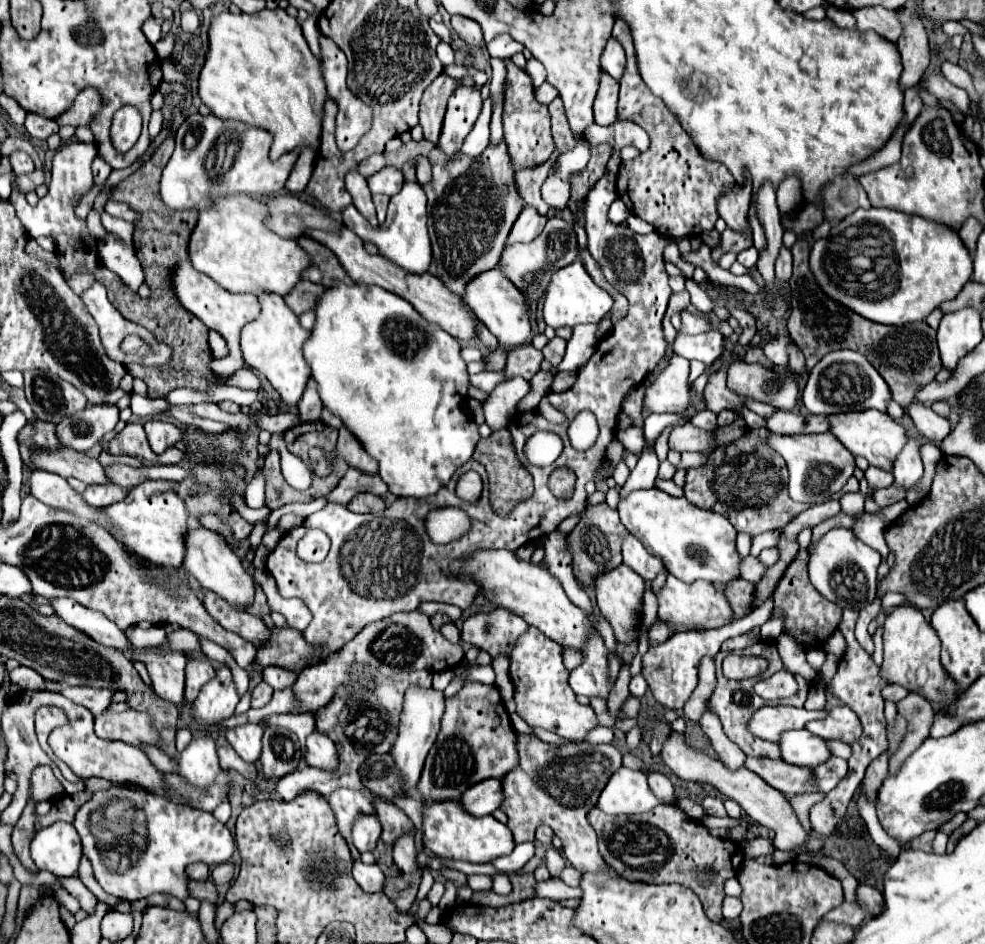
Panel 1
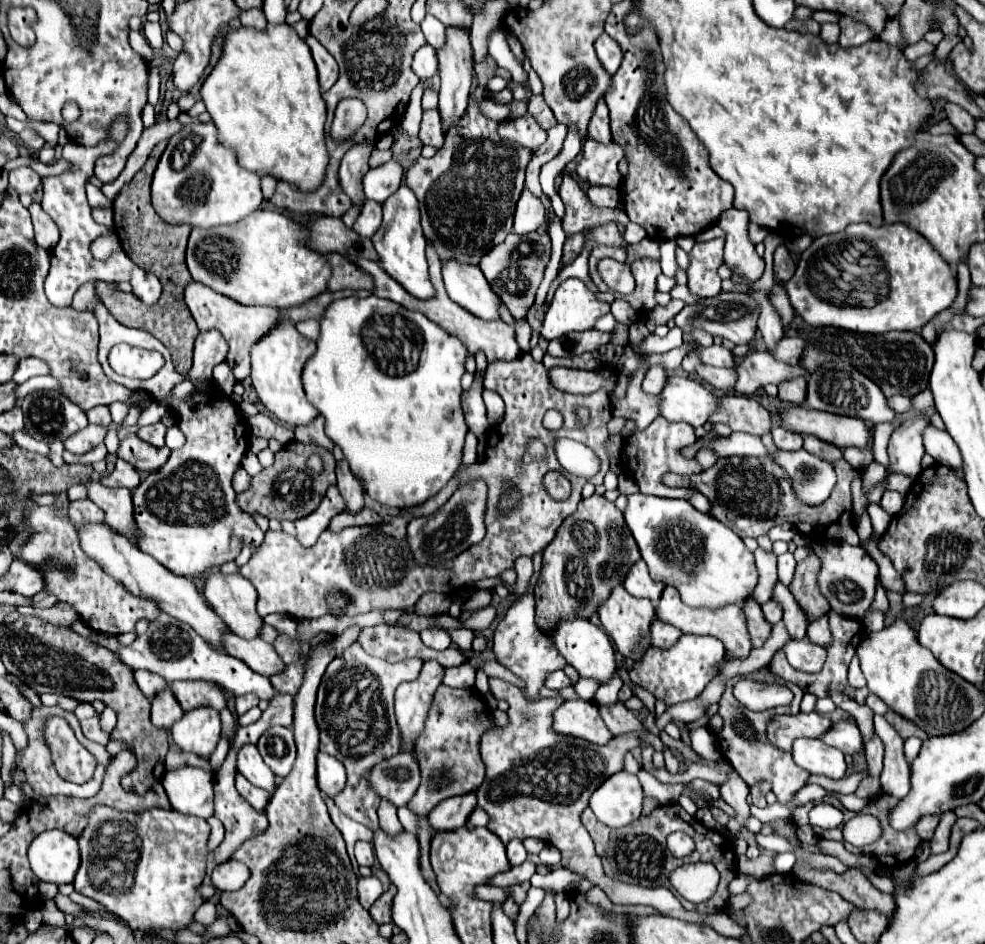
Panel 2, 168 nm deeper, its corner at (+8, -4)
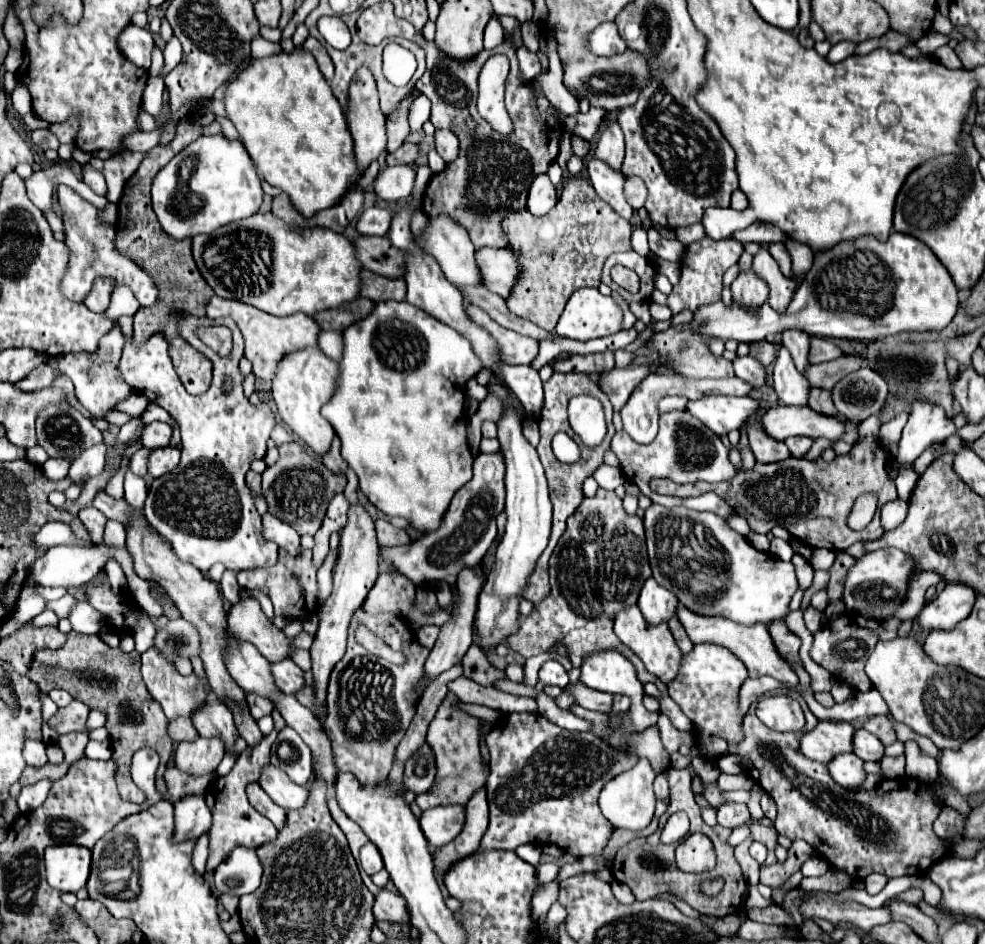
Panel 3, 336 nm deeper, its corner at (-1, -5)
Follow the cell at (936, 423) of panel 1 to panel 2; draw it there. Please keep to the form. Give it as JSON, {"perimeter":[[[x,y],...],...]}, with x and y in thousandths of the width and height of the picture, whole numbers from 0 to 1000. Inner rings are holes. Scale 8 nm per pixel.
{"perimeter":[[[941,450],[937,457],[937,471],[939,478],[955,493],[961,493],[972,499],[972,503],[978,507],[978,497],[976,497],[976,482],[970,471],[970,467],[963,463],[959,454],[951,454],[947,450]]]}

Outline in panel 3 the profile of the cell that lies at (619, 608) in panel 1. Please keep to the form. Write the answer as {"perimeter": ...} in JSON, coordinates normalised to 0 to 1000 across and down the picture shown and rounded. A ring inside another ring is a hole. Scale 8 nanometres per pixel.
{"perimeter":[[[638,642],[636,646],[631,646],[631,650],[627,650],[627,655],[623,657],[623,672],[654,701],[656,710],[666,714],[674,725],[688,716],[688,708],[692,703],[694,693],[686,684],[678,663],[656,663],[656,657],[652,655],[648,642]]]}

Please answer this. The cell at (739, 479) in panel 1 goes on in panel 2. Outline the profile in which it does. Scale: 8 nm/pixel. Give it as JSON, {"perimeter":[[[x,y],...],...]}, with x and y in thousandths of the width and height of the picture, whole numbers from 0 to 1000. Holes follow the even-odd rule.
{"perimeter":[[[779,484],[730,486],[724,495],[712,499],[712,503],[706,505],[704,510],[708,518],[720,529],[720,535],[722,535],[720,546],[736,554],[752,571],[771,569],[771,567],[777,567],[787,556],[803,554],[809,558],[811,565],[821,567],[823,573],[856,571],[856,573],[862,573],[864,577],[872,577],[872,569],[866,558],[864,520],[862,520],[868,497],[858,486],[848,488],[846,495],[850,499],[850,518],[846,518],[844,526],[829,537],[809,535],[801,505],[797,505],[797,499],[789,490],[781,488]]]}

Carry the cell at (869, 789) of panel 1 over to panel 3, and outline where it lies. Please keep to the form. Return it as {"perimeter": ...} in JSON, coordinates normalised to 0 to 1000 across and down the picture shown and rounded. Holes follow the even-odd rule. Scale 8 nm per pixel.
{"perimeter":[[[895,756],[893,758],[885,758],[875,767],[875,771],[885,775],[885,778],[889,778],[897,790],[904,790],[910,784],[910,775],[908,775],[906,763],[902,758],[895,758]]]}

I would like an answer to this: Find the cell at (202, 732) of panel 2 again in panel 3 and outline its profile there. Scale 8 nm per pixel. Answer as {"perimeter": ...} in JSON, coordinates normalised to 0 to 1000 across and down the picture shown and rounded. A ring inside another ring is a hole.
{"perimeter":[[[201,782],[201,786],[183,786],[179,792],[177,809],[181,816],[195,820],[195,822],[207,822],[221,814],[221,809],[227,803],[227,788],[221,782],[209,784]]]}

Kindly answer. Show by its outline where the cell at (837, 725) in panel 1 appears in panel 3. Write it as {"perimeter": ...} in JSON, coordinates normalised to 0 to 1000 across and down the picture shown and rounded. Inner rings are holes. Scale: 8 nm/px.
{"perimeter":[[[873,771],[867,778],[867,799],[871,803],[875,803],[877,807],[881,807],[881,805],[893,807],[895,801],[897,801],[897,790],[887,778]]]}

